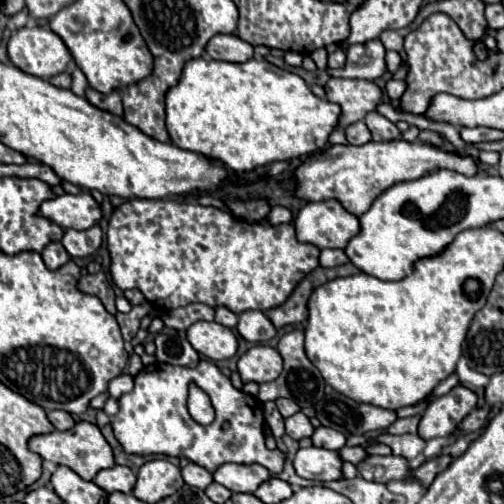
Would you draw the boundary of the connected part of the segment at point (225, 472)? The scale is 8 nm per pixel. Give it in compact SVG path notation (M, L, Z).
M224 463L212 473L212 477L232 493L254 493L258 485L270 477L270 471L258 463Z

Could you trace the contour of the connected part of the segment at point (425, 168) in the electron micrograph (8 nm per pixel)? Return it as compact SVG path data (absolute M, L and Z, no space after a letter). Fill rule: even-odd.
M368 141L366 145L330 145L324 151L318 151L310 155L304 163L300 163L294 171L296 181L296 197L304 201L324 201L324 199L336 199L346 211L360 217L372 201L386 191L388 187L420 179L426 173L438 171L438 169L452 169L462 175L476 175L480 173L480 159L472 155L460 155L456 151L444 151L440 147L434 147L430 143L422 141Z

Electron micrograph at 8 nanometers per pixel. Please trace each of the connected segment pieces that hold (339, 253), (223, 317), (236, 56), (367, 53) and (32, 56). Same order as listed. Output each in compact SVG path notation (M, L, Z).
M320 249L320 267L338 267L348 263L348 257L342 249Z
M218 307L218 309L216 309L216 323L234 329L236 323L238 323L238 317L236 317L230 309L226 309L226 307Z
M214 35L206 43L206 55L218 61L244 63L254 57L254 47L242 41L238 35Z
M378 39L368 43L348 45L346 65L342 69L326 67L330 77L350 77L350 79L378 79L386 71L384 65L384 45Z
M38 25L22 27L12 33L8 41L8 57L14 67L40 79L64 73L72 61L64 41L56 33Z

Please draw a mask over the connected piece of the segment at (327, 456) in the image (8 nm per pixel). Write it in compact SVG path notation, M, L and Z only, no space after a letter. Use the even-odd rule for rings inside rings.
M322 447L298 449L292 459L294 471L304 479L314 481L334 481L342 479L342 459L336 451Z

